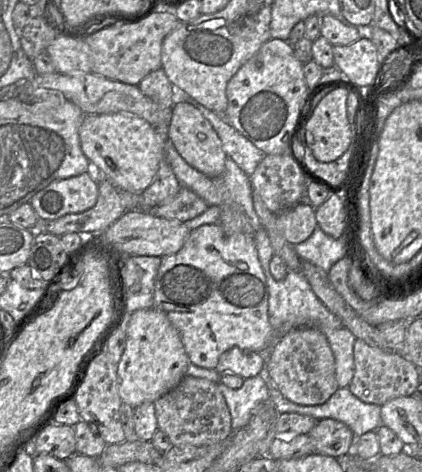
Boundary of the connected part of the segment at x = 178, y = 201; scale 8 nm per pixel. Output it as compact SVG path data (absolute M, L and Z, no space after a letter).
M181 187L178 194L171 201L164 202L153 208L142 208L142 209L147 209L151 214L153 214L156 217L161 217L161 218L165 218L169 220L178 220L181 223L185 223L201 215L203 212L207 210L208 207L209 207L208 204L202 198L200 198L197 194L195 194L193 191L191 191L190 189L186 187Z

